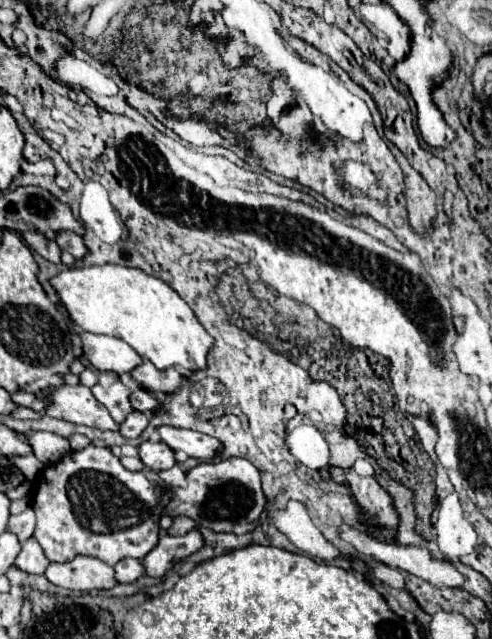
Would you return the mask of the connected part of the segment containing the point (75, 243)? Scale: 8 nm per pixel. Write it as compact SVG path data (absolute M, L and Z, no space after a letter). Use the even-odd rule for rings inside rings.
M58 232L56 238L54 238L54 242L56 242L62 250L70 252L76 260L80 260L82 256L86 256L86 246L84 246L84 242L82 242L82 236L78 236L78 234L74 234L74 232Z

